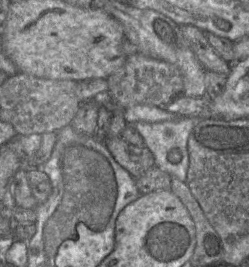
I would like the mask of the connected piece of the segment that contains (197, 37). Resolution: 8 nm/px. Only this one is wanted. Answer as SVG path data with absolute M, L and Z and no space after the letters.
M179 25L190 48L206 71L228 76L230 67L216 50L209 44L206 33L194 25Z

